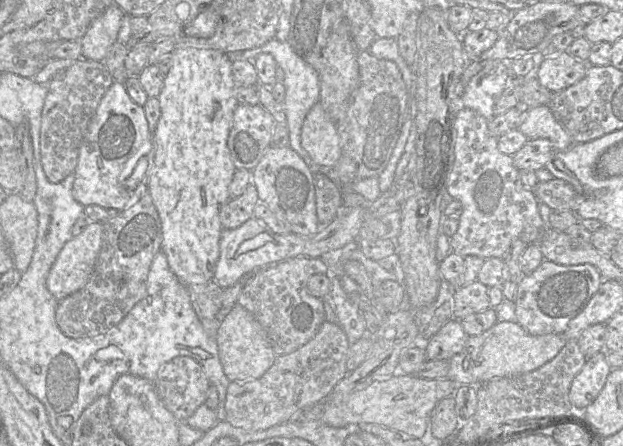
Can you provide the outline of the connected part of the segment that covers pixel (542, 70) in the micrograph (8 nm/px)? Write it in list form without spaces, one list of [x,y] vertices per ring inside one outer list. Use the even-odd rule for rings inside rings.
[[[568,51],[547,56],[532,75],[551,92],[560,92],[582,80],[588,63],[573,57]]]

